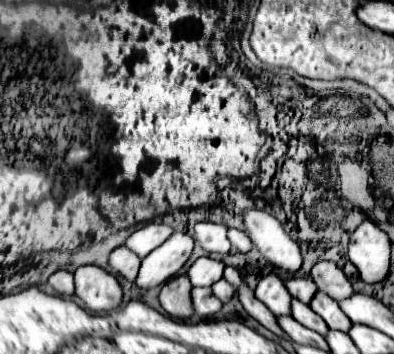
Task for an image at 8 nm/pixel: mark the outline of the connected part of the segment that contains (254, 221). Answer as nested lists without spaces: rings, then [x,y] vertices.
[[[251,209],[245,213],[245,227],[253,245],[273,267],[287,273],[297,273],[301,269],[299,245],[275,217],[265,211]]]

